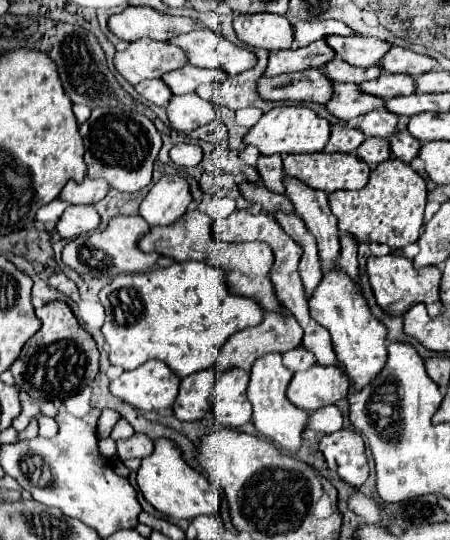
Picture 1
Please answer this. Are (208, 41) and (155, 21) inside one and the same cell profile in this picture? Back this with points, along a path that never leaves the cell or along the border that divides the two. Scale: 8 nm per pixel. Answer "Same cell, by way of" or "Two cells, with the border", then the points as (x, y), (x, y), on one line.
Two cells, with the border (168, 41), (171, 38), (174, 38), (175, 36), (179, 36), (179, 34), (190, 32), (197, 26)

